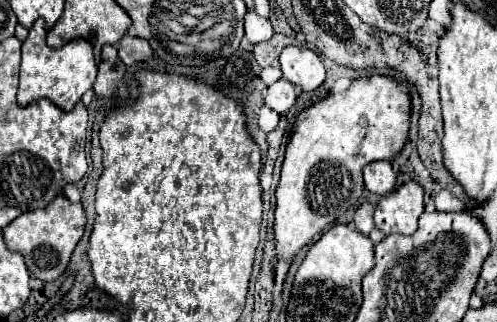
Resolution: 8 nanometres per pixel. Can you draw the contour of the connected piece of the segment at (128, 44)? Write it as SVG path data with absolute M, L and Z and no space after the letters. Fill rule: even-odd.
M125 35L119 45L117 45L117 51L119 51L119 59L125 63L125 65L135 65L135 63L141 63L145 59L149 59L153 55L153 49L149 47L149 43L145 39L139 39L139 37L129 37Z

